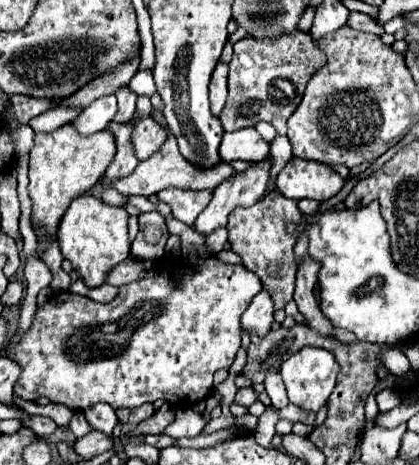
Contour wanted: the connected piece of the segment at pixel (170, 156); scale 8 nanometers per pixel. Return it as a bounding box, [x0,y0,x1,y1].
[111,129,235,195]

